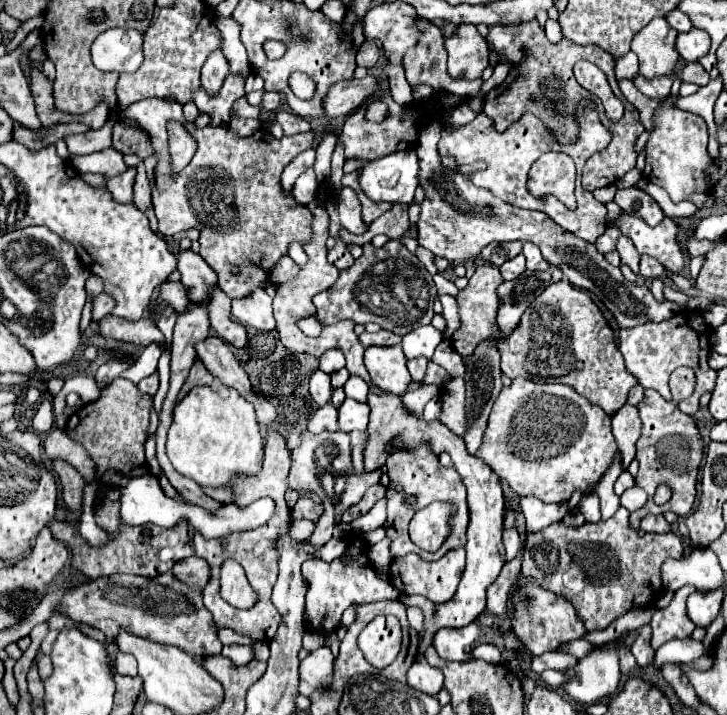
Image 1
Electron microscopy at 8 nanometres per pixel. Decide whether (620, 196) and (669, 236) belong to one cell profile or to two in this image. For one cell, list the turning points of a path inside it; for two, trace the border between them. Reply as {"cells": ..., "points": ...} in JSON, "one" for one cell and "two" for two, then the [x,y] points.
{"cells":"two","points":[[622,212],[639,217],[640,220],[645,221],[651,227],[656,227],[666,216]]}

